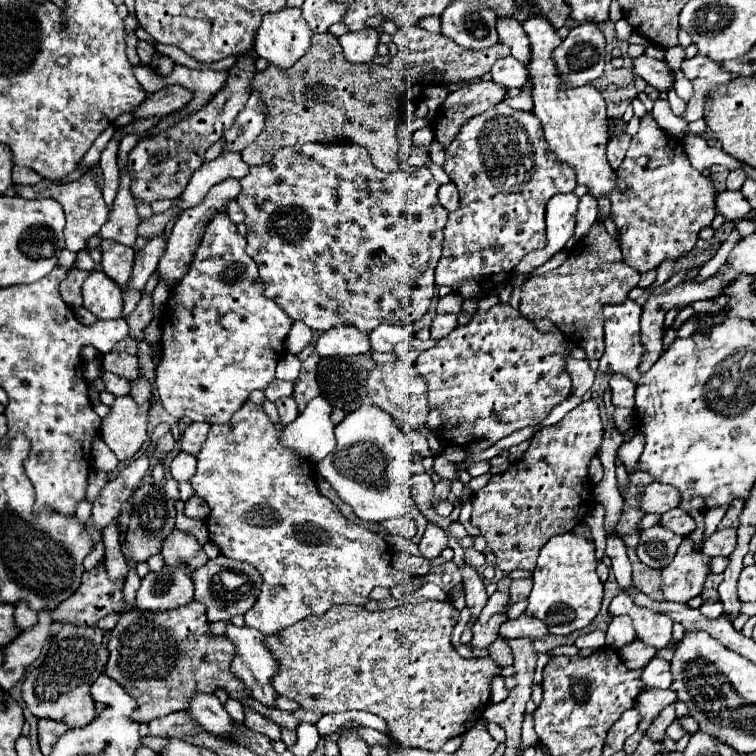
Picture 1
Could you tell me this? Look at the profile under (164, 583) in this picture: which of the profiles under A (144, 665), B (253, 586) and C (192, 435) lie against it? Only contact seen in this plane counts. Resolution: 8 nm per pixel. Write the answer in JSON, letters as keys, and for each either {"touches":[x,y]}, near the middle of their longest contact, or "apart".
{"A":{"touches":[162,610]},"B":{"touches":[193,585]},"C":"apart"}

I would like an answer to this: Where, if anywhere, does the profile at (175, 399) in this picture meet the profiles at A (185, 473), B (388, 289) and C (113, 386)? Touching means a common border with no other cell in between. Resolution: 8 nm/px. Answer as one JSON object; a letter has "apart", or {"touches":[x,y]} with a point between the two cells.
{"A":"apart","B":{"touches":[264,283]},"C":"apart"}

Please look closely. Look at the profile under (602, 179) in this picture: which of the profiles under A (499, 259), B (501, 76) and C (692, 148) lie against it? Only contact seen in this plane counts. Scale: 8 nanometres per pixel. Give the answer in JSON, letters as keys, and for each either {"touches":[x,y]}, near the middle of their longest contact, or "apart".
{"A":{"touches":[551,150]},"B":{"touches":[527,73]},"C":"apart"}

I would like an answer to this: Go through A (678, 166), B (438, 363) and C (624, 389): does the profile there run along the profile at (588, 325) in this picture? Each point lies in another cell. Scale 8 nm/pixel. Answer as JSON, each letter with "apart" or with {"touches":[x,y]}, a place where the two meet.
{"A":{"touches":[627,262]},"B":{"touches":[563,333]},"C":"apart"}

